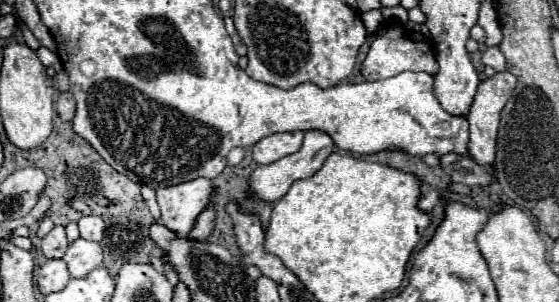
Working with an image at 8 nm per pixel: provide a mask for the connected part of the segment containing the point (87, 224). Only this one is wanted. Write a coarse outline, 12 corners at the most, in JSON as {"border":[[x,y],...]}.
{"border":[[82,216],[78,220],[84,240],[100,242],[104,220],[100,216]]}

